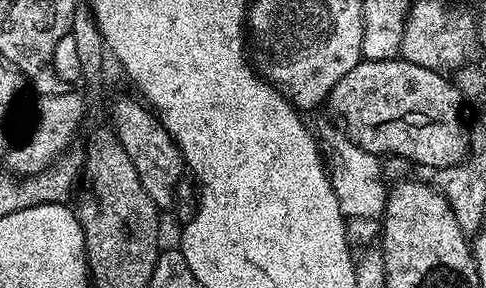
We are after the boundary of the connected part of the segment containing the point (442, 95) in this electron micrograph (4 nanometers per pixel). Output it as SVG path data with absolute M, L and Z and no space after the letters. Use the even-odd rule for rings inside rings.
M401 58L386 61L363 59L352 70L348 70L340 82L336 82L328 97L328 105L342 119L346 127L345 135L372 155L379 158L403 156L416 166L422 167L423 164L433 170L452 168L467 159L470 132L462 117L463 92L453 79L445 80L442 76L445 75L441 71L416 66Z

